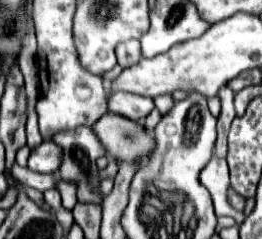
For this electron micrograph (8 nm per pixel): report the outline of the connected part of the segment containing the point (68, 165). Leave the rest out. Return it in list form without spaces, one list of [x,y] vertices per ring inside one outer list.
[[[87,126],[79,130],[67,130],[53,136],[53,142],[63,148],[63,164],[59,168],[59,176],[63,180],[77,182],[77,198],[79,202],[101,204],[103,196],[99,194],[97,166],[95,160],[105,156],[105,148],[95,138],[95,132]]]

